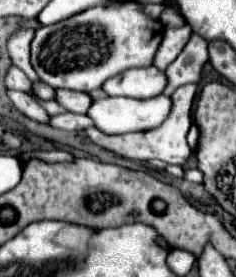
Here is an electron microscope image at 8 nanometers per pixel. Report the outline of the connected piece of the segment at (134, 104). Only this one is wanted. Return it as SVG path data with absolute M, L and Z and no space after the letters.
M165 95L151 99L105 97L91 103L87 117L99 131L107 135L121 135L131 131L147 131L161 125L169 109L171 99Z

